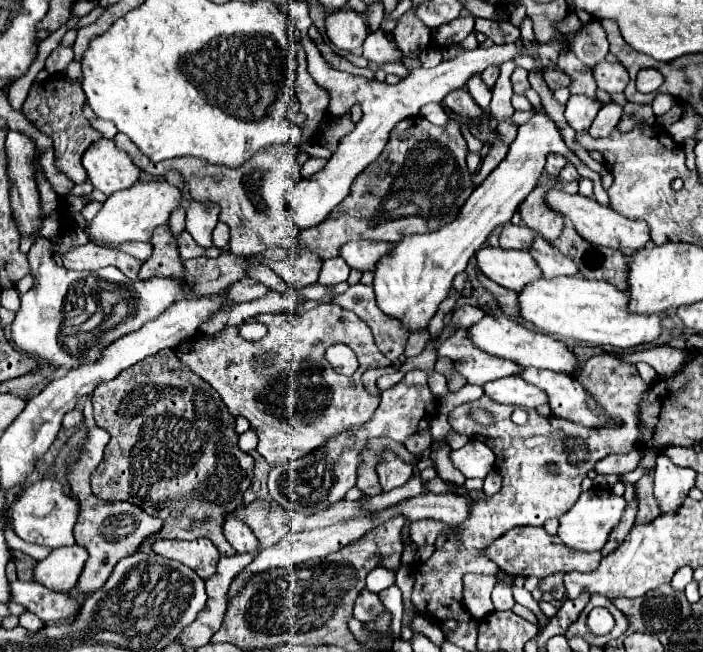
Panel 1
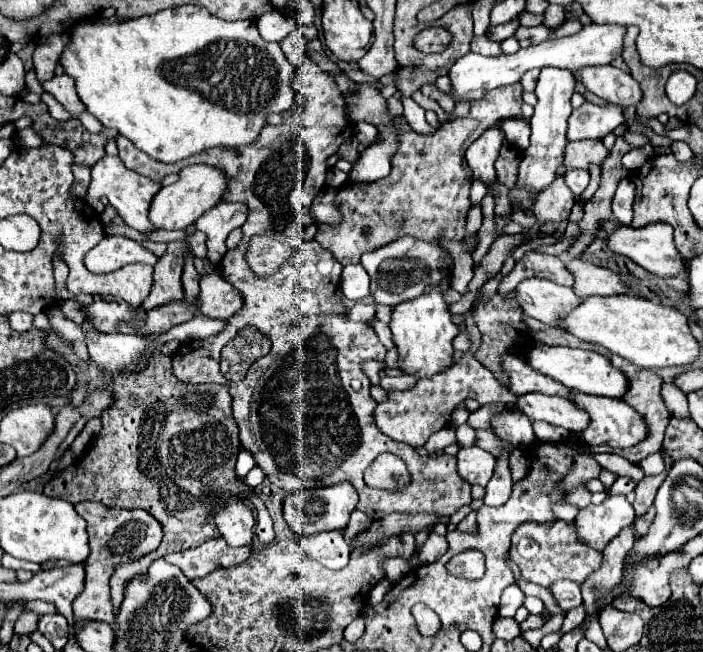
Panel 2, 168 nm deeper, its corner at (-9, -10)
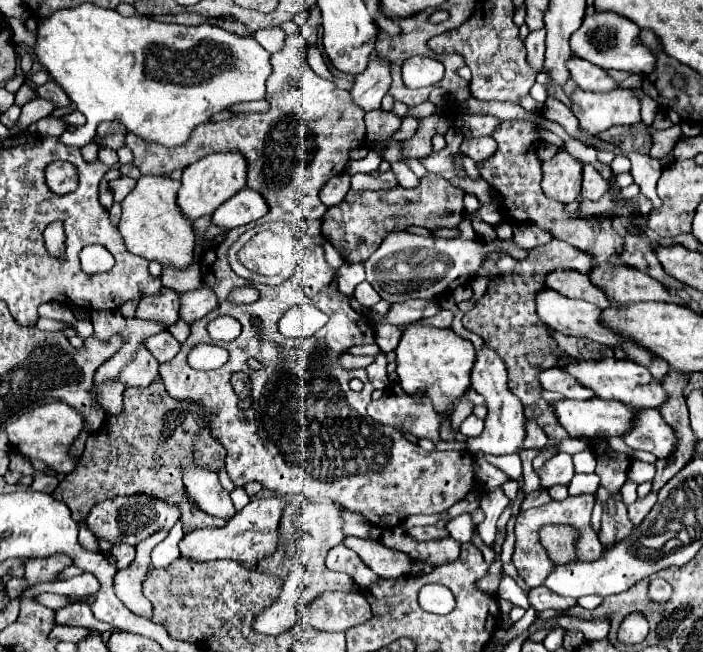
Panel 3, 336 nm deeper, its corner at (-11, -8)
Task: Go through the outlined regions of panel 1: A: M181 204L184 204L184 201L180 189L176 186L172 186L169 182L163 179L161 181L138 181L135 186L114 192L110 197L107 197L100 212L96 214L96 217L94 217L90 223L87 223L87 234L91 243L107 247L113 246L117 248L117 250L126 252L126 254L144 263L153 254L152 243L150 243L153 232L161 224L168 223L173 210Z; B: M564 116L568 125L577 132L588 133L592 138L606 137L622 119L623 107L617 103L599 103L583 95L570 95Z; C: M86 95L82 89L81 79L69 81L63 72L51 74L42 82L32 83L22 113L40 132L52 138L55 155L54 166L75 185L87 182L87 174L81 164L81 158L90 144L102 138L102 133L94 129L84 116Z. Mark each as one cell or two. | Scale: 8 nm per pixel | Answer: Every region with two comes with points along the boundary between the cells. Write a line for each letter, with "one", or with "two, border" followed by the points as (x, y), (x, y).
A: two, border (149, 242), (132, 240), (118, 244), (115, 247)
B: two, border (603, 105), (591, 121), (587, 132)
C: one

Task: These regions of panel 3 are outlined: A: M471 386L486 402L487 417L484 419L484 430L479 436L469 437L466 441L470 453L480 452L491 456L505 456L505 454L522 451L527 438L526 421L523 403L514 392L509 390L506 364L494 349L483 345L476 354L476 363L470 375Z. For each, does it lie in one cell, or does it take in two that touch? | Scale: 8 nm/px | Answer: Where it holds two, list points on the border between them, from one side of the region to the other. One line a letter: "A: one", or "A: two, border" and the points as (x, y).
A: one

